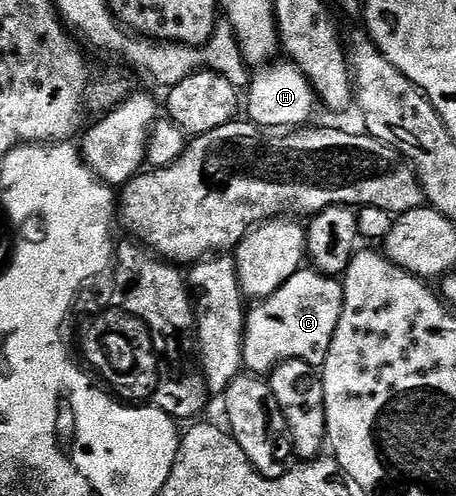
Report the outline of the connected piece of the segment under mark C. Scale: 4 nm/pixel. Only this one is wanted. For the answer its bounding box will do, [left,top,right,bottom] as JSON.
[242,268,344,364]

